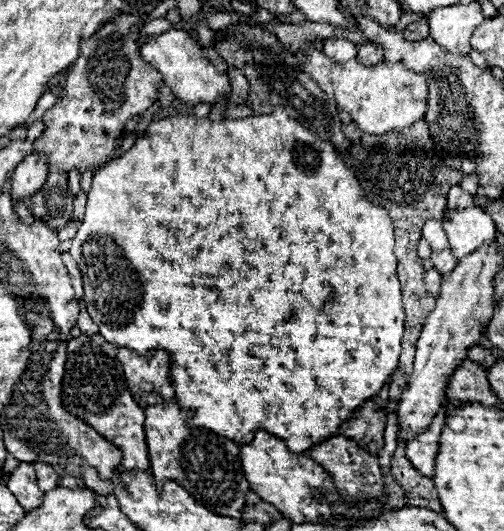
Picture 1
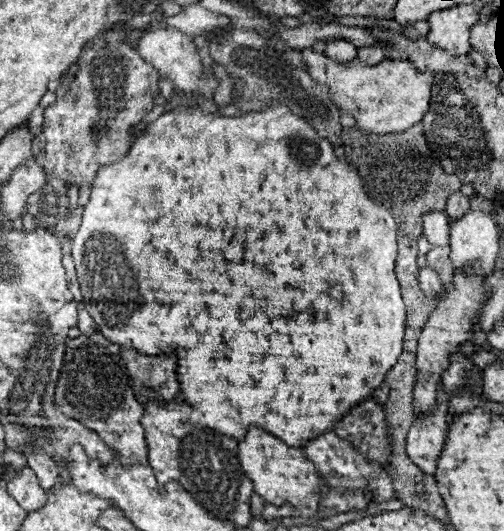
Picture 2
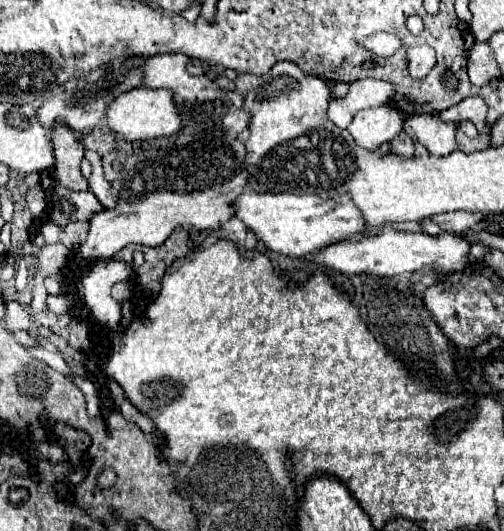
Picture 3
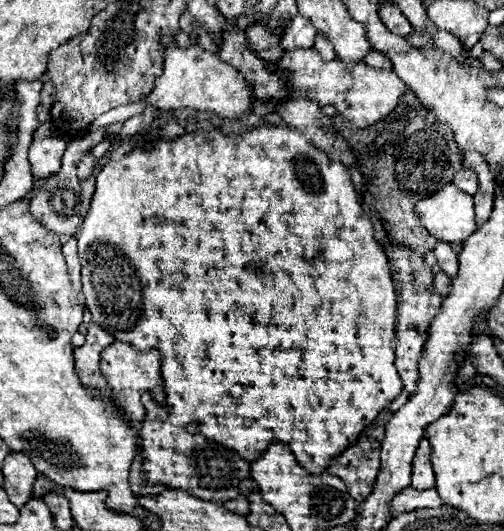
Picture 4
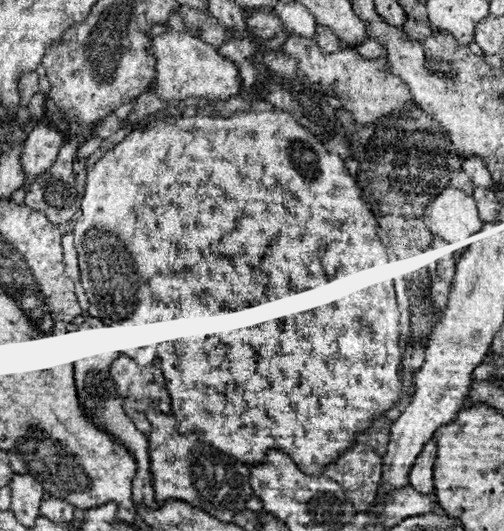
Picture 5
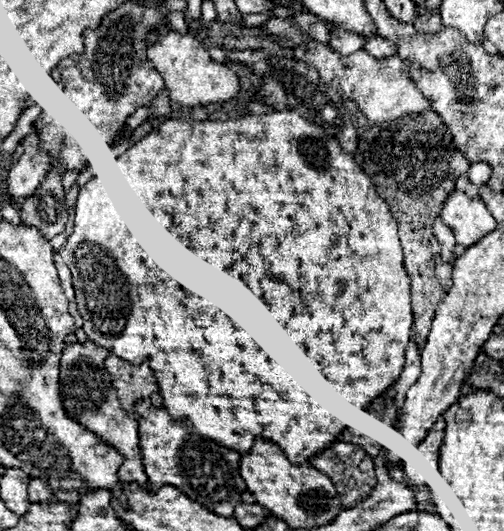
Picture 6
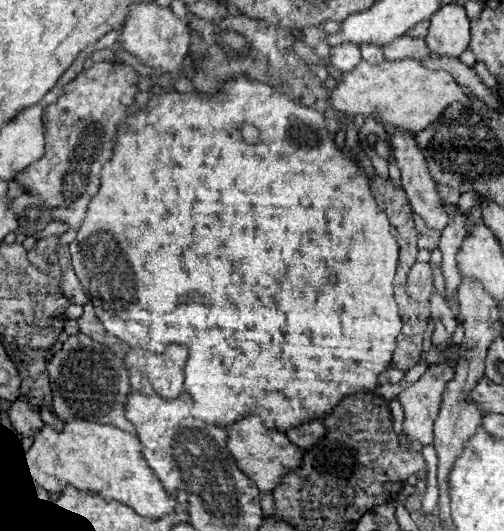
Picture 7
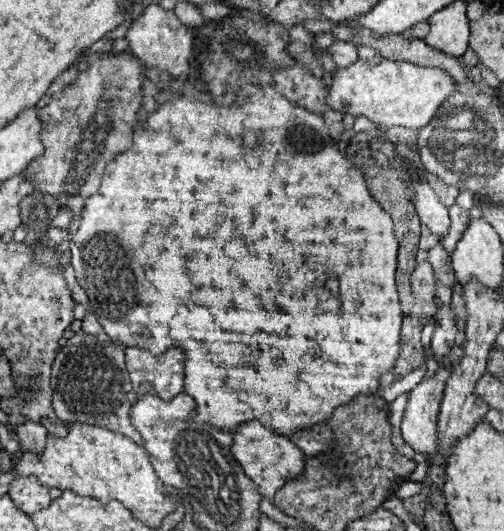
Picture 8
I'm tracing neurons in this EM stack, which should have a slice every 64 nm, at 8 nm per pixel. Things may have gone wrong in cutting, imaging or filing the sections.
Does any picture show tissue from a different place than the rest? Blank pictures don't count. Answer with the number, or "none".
3

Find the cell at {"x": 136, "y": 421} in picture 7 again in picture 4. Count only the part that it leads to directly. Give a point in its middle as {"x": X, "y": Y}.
{"x": 185, "y": 461}

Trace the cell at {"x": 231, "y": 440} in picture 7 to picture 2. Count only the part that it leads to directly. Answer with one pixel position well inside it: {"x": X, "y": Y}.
{"x": 281, "y": 474}

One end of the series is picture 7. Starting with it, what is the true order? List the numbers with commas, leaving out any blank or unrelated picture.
7, 8, 2, 1, 6, 5, 4

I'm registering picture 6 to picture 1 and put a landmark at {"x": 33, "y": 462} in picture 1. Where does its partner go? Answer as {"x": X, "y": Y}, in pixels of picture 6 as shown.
{"x": 25, "y": 469}

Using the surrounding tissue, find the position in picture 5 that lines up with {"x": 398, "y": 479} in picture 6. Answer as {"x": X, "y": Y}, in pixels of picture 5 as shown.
{"x": 405, "y": 481}

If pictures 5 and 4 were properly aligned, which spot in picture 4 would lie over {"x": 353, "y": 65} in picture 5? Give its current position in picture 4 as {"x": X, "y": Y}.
{"x": 355, "y": 74}

